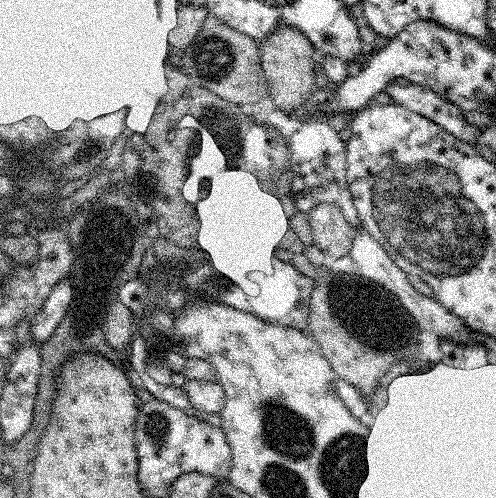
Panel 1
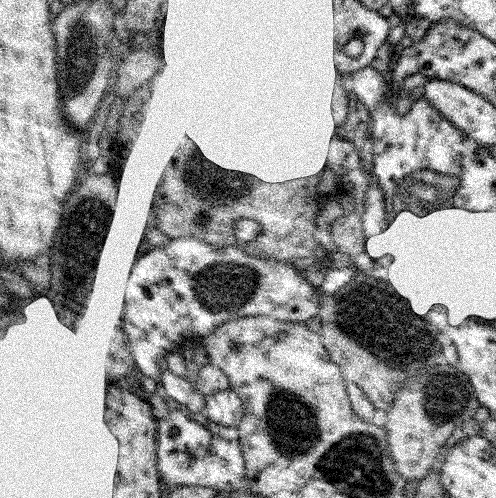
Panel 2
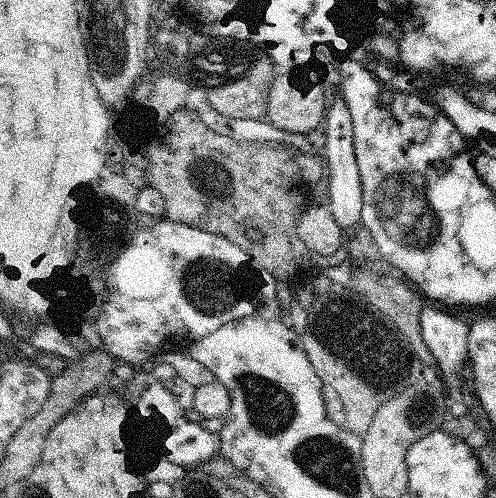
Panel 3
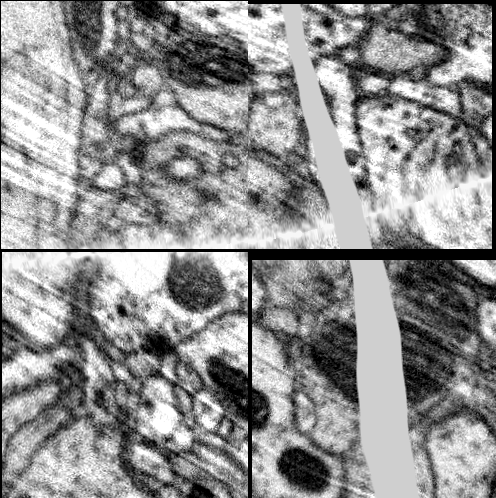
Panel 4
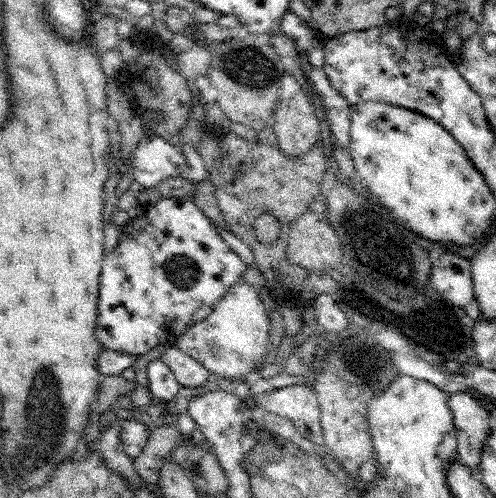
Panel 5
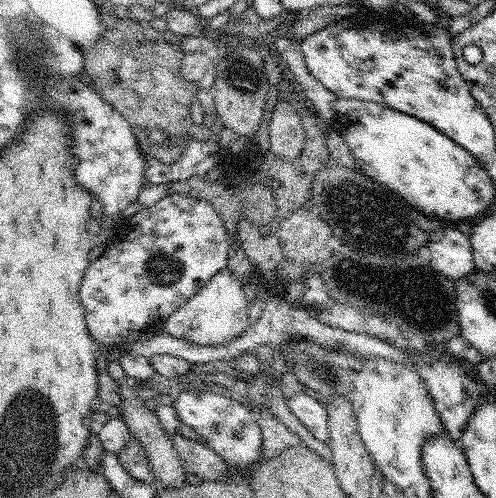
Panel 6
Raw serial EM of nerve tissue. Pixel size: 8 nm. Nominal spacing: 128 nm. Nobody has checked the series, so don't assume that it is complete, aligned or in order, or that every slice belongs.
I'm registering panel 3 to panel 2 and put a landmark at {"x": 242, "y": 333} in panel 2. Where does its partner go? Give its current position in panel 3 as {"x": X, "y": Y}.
{"x": 235, "y": 333}

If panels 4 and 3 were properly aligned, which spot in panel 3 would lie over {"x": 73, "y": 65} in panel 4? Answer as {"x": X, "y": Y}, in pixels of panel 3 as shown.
{"x": 95, "y": 64}

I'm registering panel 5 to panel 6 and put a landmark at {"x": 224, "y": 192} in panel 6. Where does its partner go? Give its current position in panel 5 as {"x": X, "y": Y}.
{"x": 223, "y": 189}

